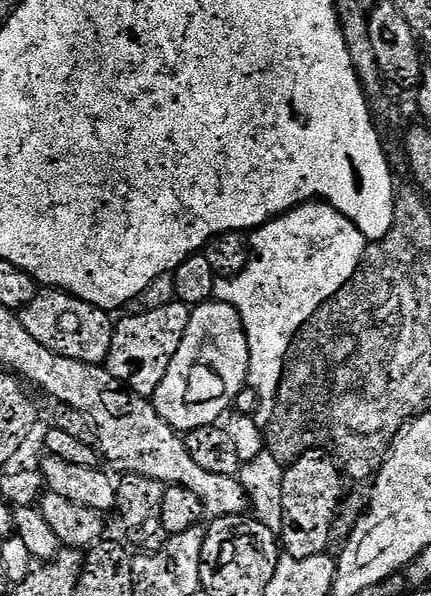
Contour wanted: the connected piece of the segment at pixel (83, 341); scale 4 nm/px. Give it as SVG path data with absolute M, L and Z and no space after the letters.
M63 291L41 292L18 313L22 327L30 333L32 340L58 355L66 355L91 365L107 362L114 328L113 318L108 317L111 316L105 310Z

